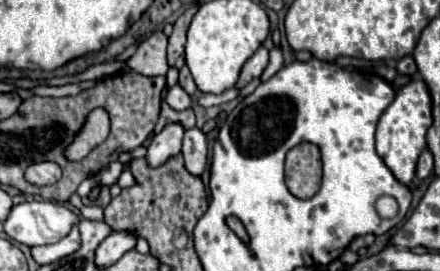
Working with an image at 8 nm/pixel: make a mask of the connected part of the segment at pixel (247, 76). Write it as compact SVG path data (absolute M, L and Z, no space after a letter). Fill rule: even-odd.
M259 47L257 53L243 65L235 87L237 87L237 89L243 89L247 83L251 83L255 77L259 77L259 75L263 73L267 61L269 61L269 51L267 51L265 47Z

